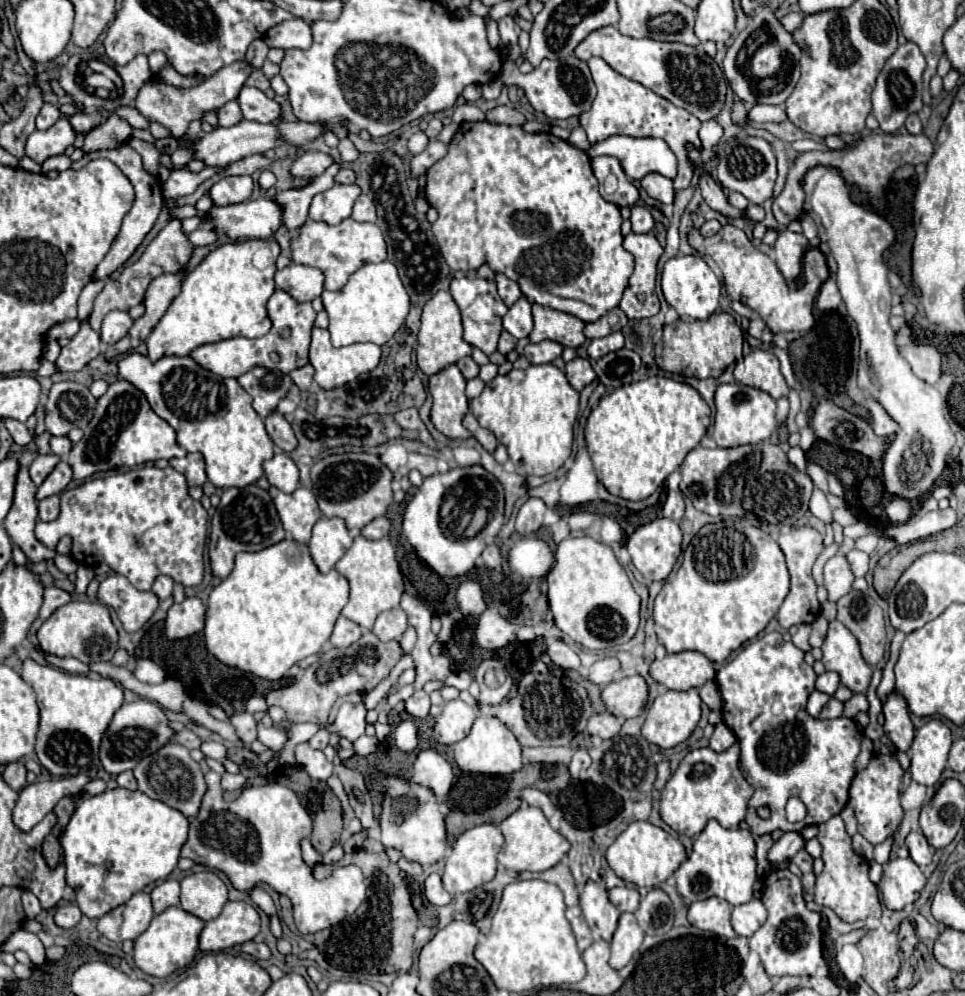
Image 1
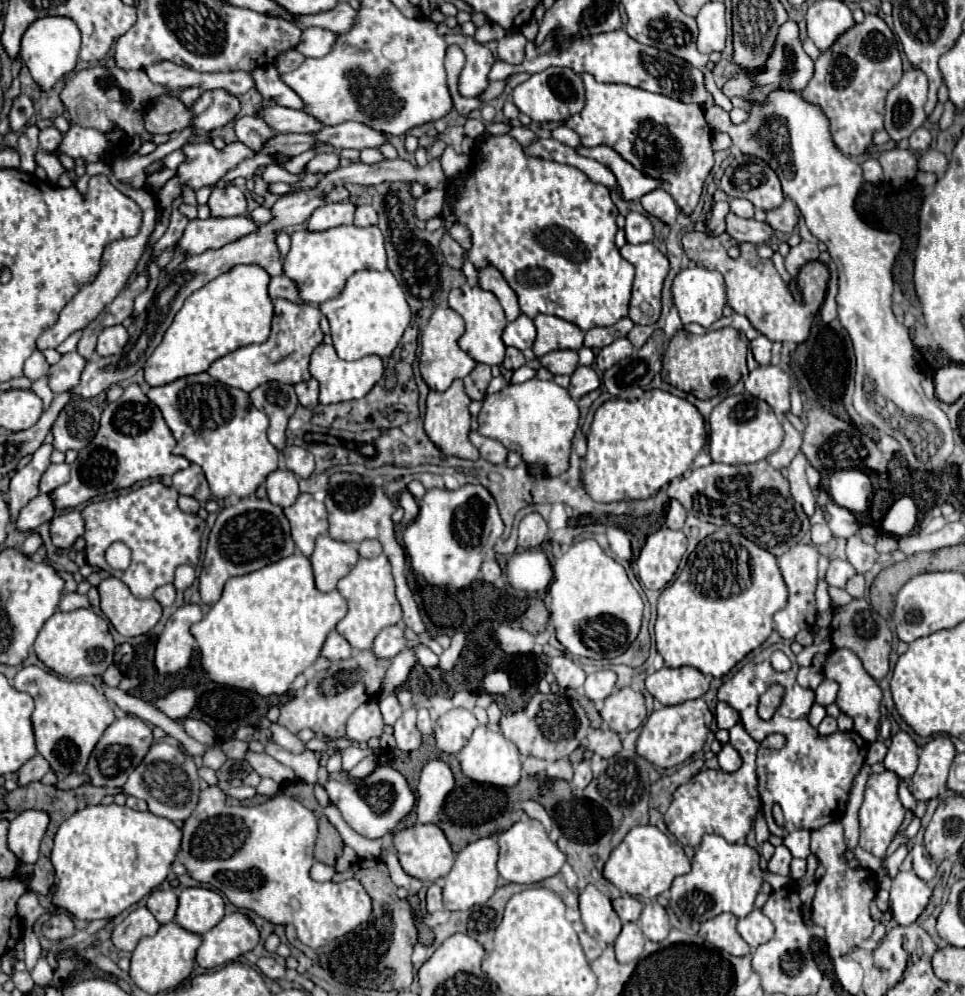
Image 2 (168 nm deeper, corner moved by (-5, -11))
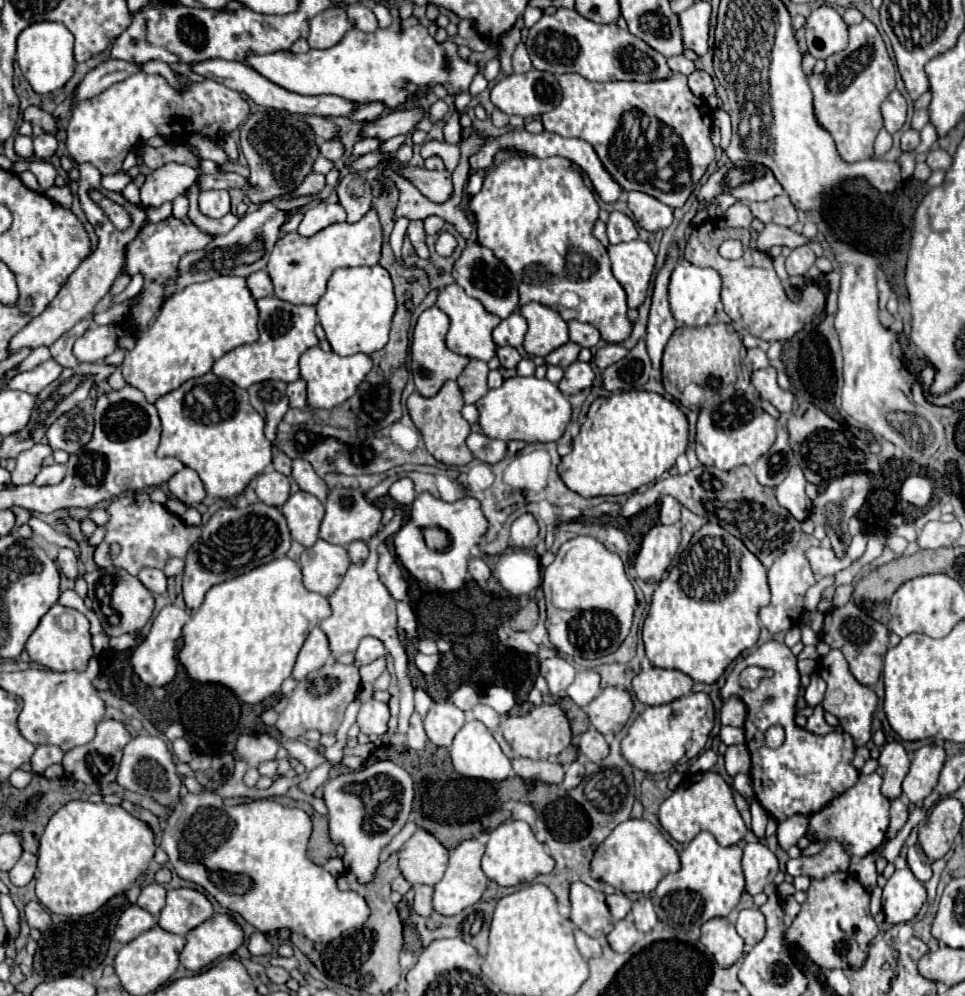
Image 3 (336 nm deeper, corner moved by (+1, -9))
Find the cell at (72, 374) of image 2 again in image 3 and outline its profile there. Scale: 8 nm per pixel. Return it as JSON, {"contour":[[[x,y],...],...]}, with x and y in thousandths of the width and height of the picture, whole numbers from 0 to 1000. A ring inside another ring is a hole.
{"contour":[[[51,360],[32,372],[24,372],[24,374],[18,374],[16,379],[11,379],[7,383],[7,391],[18,391],[18,393],[38,397],[51,385],[55,385],[63,377],[63,372],[65,372],[65,368],[59,368],[59,364],[55,364],[55,360]]]}

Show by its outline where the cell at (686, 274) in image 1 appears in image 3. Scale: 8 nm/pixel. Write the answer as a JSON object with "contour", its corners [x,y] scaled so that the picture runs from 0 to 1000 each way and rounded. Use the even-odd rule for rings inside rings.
{"contour":[[[706,262],[693,282],[693,306],[695,314],[702,322],[714,326],[714,328],[728,328],[735,324],[735,320],[741,316],[741,306],[745,304],[745,292],[747,292],[747,278],[741,270],[735,268],[722,268],[714,262]]]}

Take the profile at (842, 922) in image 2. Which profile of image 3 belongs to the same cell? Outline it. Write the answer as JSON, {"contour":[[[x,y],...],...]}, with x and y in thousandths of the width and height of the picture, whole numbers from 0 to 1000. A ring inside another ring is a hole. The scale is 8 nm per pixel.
{"contour":[[[863,877],[851,885],[840,885],[836,905],[816,931],[813,945],[826,947],[851,973],[890,973],[898,963],[898,949],[909,939],[909,929],[901,917],[901,899],[882,877]]]}

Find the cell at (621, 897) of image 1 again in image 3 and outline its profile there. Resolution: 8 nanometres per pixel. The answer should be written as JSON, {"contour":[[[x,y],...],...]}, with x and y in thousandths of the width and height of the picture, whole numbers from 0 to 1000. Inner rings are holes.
{"contour":[[[650,822],[650,824],[641,826],[633,834],[633,838],[617,852],[617,858],[612,864],[612,881],[627,885],[627,887],[635,889],[637,893],[641,893],[641,895],[629,899],[629,911],[633,915],[635,925],[648,923],[654,915],[654,905],[646,897],[658,895],[664,899],[673,899],[689,879],[699,877],[699,874],[704,874],[702,854],[687,840],[687,836],[668,822]]]}

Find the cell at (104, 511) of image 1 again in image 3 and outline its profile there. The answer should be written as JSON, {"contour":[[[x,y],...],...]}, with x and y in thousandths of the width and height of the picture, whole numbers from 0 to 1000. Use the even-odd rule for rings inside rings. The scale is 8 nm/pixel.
{"contour":[[[148,493],[142,495],[134,495],[127,499],[121,499],[119,503],[113,505],[113,515],[115,521],[111,525],[111,537],[107,541],[107,545],[98,551],[98,565],[103,569],[125,569],[130,573],[134,573],[136,577],[142,577],[142,573],[146,569],[163,569],[169,571],[171,563],[177,559],[192,559],[196,549],[204,543],[204,539],[208,537],[206,529],[194,529],[188,519],[177,517],[169,507],[165,505],[156,505],[154,497]],[[117,545],[125,547],[125,555],[121,559],[117,559],[113,555],[113,549]]]}

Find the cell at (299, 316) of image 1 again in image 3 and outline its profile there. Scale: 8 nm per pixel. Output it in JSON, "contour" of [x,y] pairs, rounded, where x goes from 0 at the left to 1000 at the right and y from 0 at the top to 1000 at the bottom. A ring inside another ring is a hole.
{"contour":[[[273,298],[266,302],[268,310],[268,340],[260,346],[250,346],[237,354],[233,354],[229,360],[223,362],[221,374],[225,379],[237,381],[244,387],[256,391],[262,385],[268,383],[308,383],[310,381],[310,356],[318,352],[320,348],[331,346],[331,340],[326,336],[326,308],[322,306],[304,306],[297,302],[291,302],[287,298]]]}

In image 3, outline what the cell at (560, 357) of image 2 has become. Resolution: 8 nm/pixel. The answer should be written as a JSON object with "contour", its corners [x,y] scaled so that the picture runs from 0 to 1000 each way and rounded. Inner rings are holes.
{"contour":[[[590,342],[590,344],[581,346],[579,350],[575,350],[573,354],[569,354],[565,360],[567,360],[569,366],[579,366],[579,368],[585,370],[585,368],[590,368],[592,364],[598,362],[600,352],[602,352],[602,348],[600,348],[598,344],[594,344],[594,342]]]}

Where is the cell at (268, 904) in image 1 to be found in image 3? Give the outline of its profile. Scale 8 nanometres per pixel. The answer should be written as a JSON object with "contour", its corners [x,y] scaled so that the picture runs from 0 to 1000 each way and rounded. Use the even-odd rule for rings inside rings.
{"contour":[[[264,935],[256,947],[256,953],[260,959],[277,959],[277,957],[281,957],[281,951],[279,939],[270,935]]]}

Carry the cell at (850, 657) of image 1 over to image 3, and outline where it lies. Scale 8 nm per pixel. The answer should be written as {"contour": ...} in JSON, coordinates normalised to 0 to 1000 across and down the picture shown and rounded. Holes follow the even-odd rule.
{"contour":[[[861,652],[851,664],[849,664],[849,678],[855,682],[857,686],[857,696],[853,702],[853,712],[859,714],[861,718],[865,718],[874,730],[874,734],[878,734],[888,750],[894,750],[901,746],[903,742],[903,722],[905,716],[909,712],[909,698],[905,692],[892,688],[880,674],[880,668],[874,660],[874,656],[869,652]]]}

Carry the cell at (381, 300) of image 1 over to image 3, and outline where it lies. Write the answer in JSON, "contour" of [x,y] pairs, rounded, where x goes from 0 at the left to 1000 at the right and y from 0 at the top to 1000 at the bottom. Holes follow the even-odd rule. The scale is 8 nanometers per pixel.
{"contour":[[[395,266],[347,270],[339,284],[339,294],[331,300],[328,320],[339,334],[339,342],[349,356],[387,354],[399,348],[403,340],[403,328],[409,314],[407,284]]]}

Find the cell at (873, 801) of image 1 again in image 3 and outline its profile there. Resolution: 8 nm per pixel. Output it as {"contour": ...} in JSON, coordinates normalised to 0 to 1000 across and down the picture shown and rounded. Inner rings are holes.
{"contour":[[[911,776],[892,778],[890,784],[857,806],[851,814],[838,818],[836,840],[842,844],[869,844],[882,860],[896,860],[917,844],[917,834],[921,830],[921,802],[913,798]]]}

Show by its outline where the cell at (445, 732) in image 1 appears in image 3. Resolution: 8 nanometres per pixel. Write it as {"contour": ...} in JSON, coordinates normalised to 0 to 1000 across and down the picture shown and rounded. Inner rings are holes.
{"contour":[[[457,704],[445,712],[438,726],[440,726],[440,736],[447,742],[447,746],[453,750],[465,752],[472,736],[482,726],[482,716],[476,710],[472,710],[467,704]]]}

